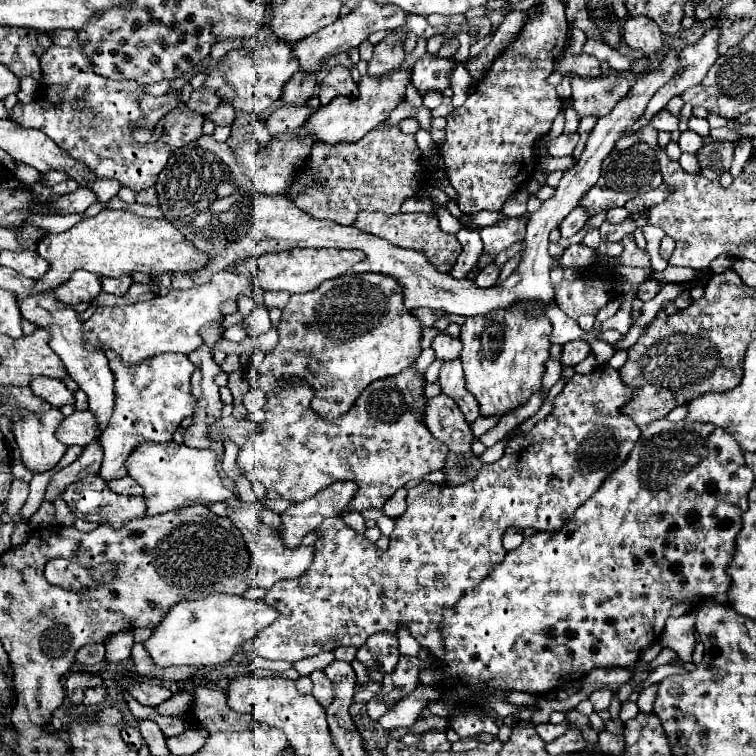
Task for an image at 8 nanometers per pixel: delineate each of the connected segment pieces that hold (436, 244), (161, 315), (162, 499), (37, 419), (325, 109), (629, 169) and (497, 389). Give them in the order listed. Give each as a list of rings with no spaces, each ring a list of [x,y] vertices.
[[[362,212],[356,218],[356,228],[362,232],[370,232],[374,236],[380,236],[384,240],[388,240],[390,244],[396,244],[400,248],[412,248],[412,250],[420,250],[428,256],[430,262],[434,262],[434,266],[440,272],[450,272],[450,268],[456,264],[458,254],[462,252],[462,246],[458,242],[456,236],[446,234],[440,230],[438,220],[434,216],[426,216],[426,214],[384,214],[384,212]]]
[[[222,270],[216,272],[210,282],[196,284],[190,290],[170,290],[166,296],[154,296],[152,300],[130,306],[98,308],[84,326],[84,330],[88,330],[88,346],[112,348],[124,364],[136,364],[148,356],[164,352],[190,354],[204,344],[200,328],[220,322],[224,318],[220,306],[228,300],[236,302],[242,294],[254,294],[252,278],[234,270]]]
[[[176,442],[144,444],[132,452],[132,458],[128,458],[128,474],[136,478],[136,482],[144,488],[144,496],[148,502],[146,516],[156,516],[192,504],[208,506],[232,500],[234,492],[224,486],[216,462],[218,460],[214,450],[188,448],[186,444],[176,444]]]
[[[16,408],[12,412],[12,432],[22,452],[22,462],[30,472],[46,472],[66,454],[66,444],[54,436],[54,430],[62,420],[64,414],[60,408],[50,408],[40,414],[24,408]]]
[[[398,68],[392,70],[384,76],[362,76],[358,82],[358,96],[356,98],[348,98],[348,96],[336,96],[332,98],[330,104],[318,108],[306,122],[306,126],[302,126],[300,130],[296,130],[300,136],[306,134],[314,134],[316,140],[320,142],[328,142],[328,144],[336,144],[336,142],[358,142],[360,138],[364,138],[374,126],[378,126],[380,122],[384,122],[390,112],[404,100],[404,92],[406,86],[410,84],[410,70],[406,68]]]
[[[634,144],[622,152],[612,152],[602,162],[602,166],[604,170],[600,180],[584,196],[584,210],[588,212],[588,216],[594,216],[600,210],[610,210],[614,206],[624,206],[630,198],[650,192],[662,184],[662,174],[656,162],[656,154],[652,152],[650,146],[644,144]]]
[[[520,300],[510,308],[496,312],[496,318],[474,316],[466,318],[462,340],[462,368],[466,386],[480,404],[480,414],[506,414],[512,408],[526,404],[540,390],[546,360],[550,358],[552,324],[538,300]]]

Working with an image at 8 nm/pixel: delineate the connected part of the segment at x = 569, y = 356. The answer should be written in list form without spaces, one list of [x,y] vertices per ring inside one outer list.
[[[578,338],[578,340],[572,340],[564,346],[564,352],[562,352],[562,360],[560,364],[562,366],[574,366],[578,362],[582,362],[584,358],[588,358],[592,352],[590,344],[584,340],[584,338]]]

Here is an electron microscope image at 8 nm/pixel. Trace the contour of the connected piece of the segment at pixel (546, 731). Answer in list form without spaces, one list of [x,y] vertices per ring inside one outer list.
[[[564,722],[558,724],[558,726],[554,726],[554,724],[538,724],[538,726],[536,726],[536,732],[538,732],[538,736],[540,736],[544,742],[556,740],[556,738],[562,736],[566,730],[568,730],[568,726],[566,726]]]

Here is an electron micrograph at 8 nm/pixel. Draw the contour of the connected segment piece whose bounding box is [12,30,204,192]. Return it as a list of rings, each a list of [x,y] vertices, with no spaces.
[[[56,30],[52,34],[52,46],[42,54],[40,68],[40,94],[28,104],[18,102],[12,110],[14,120],[22,128],[42,130],[68,156],[82,162],[100,178],[114,178],[136,192],[150,188],[156,184],[156,178],[164,170],[170,154],[202,134],[204,118],[186,108],[178,108],[170,110],[160,120],[162,136],[156,142],[136,142],[132,136],[136,126],[144,120],[140,108],[140,98],[144,96],[142,86],[136,80],[114,82],[96,74],[90,58],[78,42],[76,30]]]

